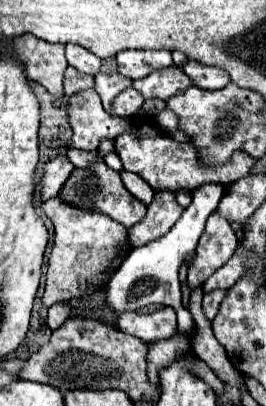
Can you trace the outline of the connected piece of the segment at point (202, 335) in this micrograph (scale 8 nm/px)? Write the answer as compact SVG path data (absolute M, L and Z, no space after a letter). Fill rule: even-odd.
M195 288L189 296L189 312L193 314L195 320L195 336L191 338L191 350L197 358L201 358L213 368L219 380L233 380L235 384L243 384L243 376L233 368L233 364L225 354L225 348L215 340L211 332L211 322L203 314L201 298L203 288Z

